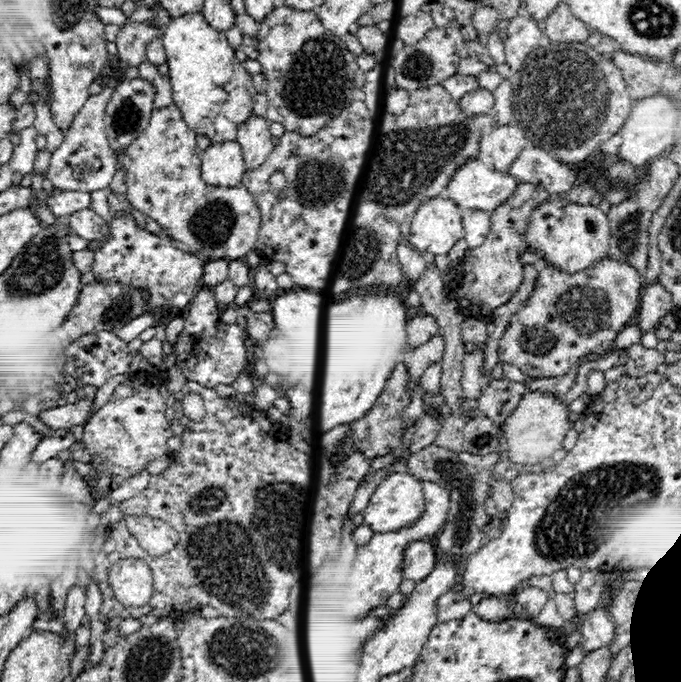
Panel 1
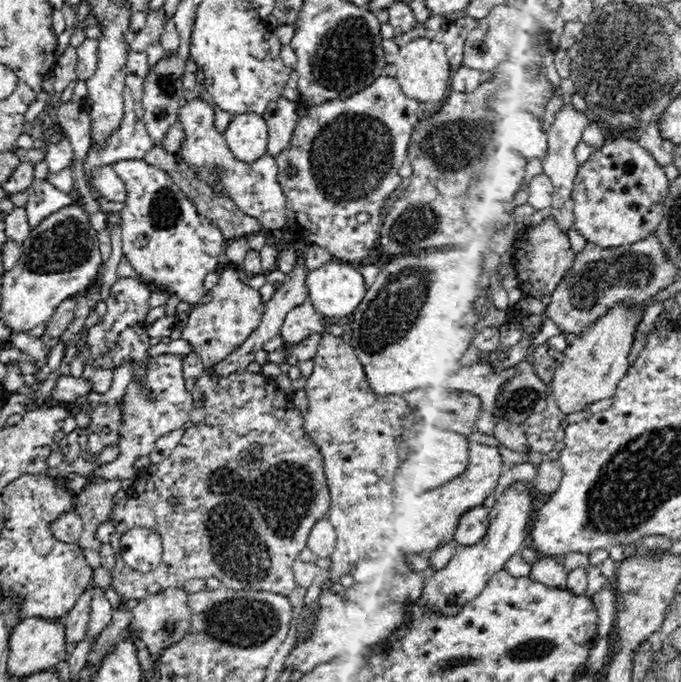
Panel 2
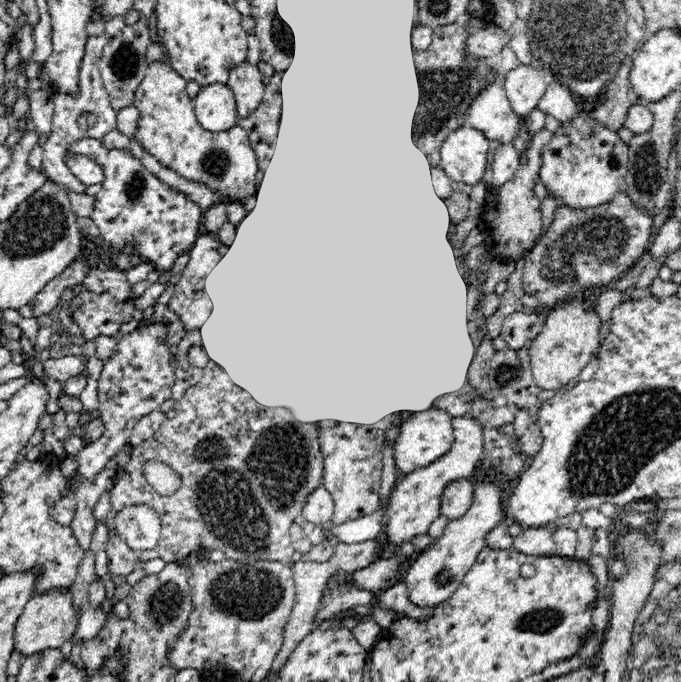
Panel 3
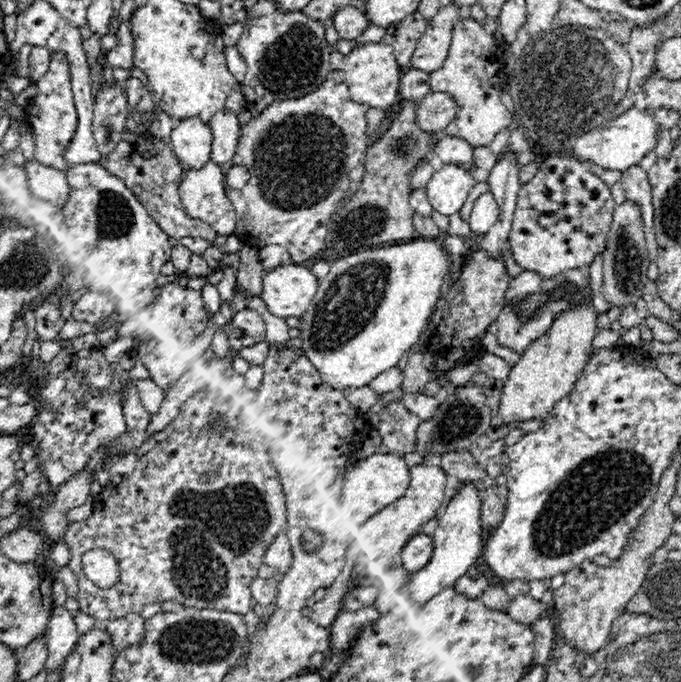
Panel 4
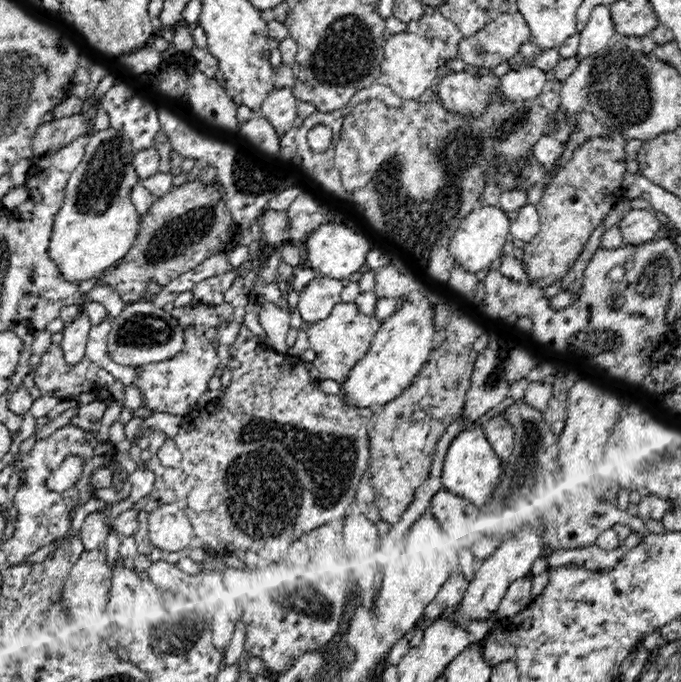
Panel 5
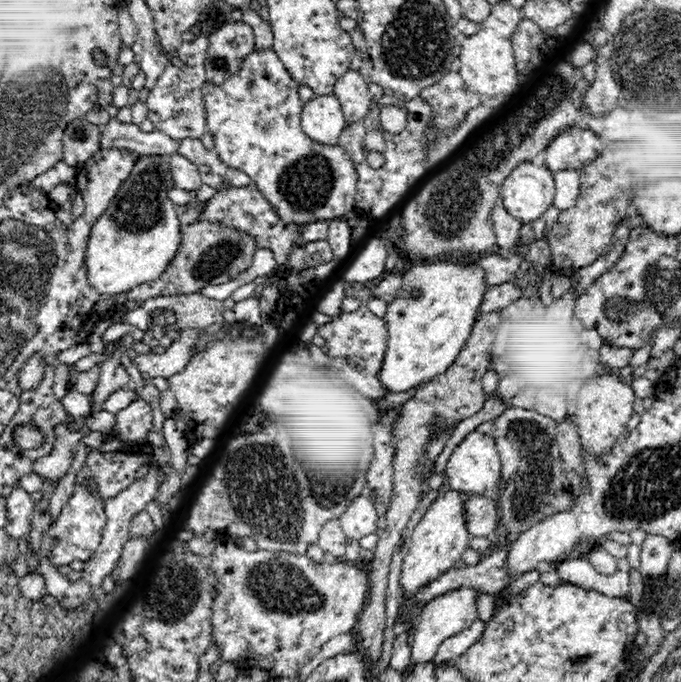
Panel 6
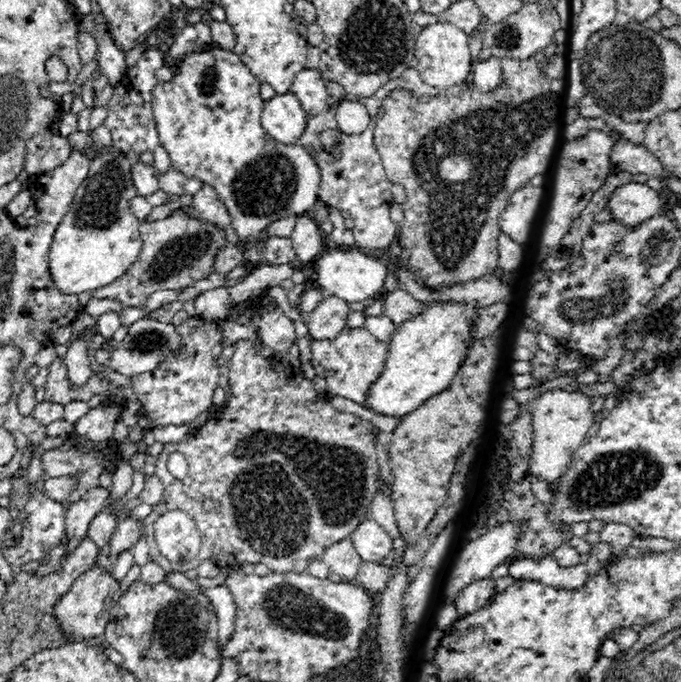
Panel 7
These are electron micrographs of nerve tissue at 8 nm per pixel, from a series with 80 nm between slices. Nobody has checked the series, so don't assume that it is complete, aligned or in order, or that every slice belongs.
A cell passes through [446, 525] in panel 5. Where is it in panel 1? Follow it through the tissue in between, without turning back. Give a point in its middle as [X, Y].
[420, 558]

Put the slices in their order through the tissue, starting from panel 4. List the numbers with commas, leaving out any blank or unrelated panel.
4, 2, 3, 1, 6, 7, 5

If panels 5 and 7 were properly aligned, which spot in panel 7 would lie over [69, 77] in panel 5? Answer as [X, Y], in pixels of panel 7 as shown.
[68, 97]

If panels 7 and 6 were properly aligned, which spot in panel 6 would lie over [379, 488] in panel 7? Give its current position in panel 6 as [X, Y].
[377, 468]

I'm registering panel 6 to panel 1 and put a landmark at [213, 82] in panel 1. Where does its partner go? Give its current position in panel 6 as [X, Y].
[308, 37]

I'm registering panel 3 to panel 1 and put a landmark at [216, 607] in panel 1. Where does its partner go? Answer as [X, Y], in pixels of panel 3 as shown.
[226, 547]

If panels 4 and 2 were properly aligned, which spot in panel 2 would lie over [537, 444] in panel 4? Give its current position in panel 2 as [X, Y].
[593, 421]

